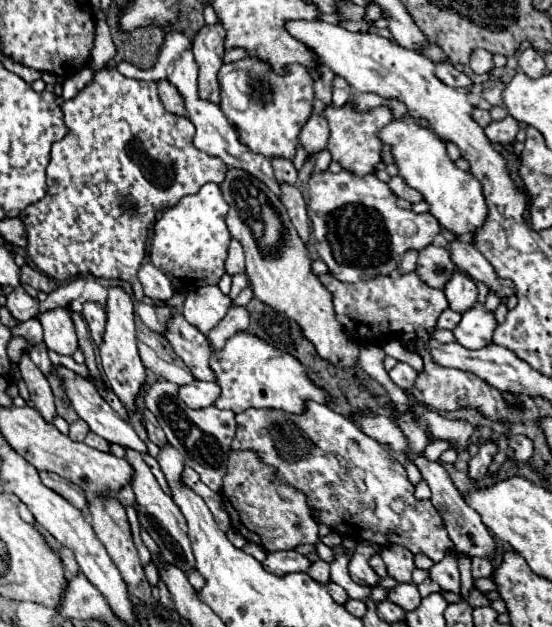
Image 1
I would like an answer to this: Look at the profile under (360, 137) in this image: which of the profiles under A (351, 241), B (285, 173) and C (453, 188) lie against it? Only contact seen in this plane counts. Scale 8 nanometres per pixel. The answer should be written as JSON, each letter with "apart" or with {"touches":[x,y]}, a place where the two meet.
{"A":{"touches":[357,175]},"B":"apart","C":{"touches":[381,129]}}

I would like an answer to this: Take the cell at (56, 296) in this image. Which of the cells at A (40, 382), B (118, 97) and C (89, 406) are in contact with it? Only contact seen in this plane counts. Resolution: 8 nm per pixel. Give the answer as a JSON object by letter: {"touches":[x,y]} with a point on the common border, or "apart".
{"A":"apart","B":{"touches":[73,278]},"C":"apart"}

